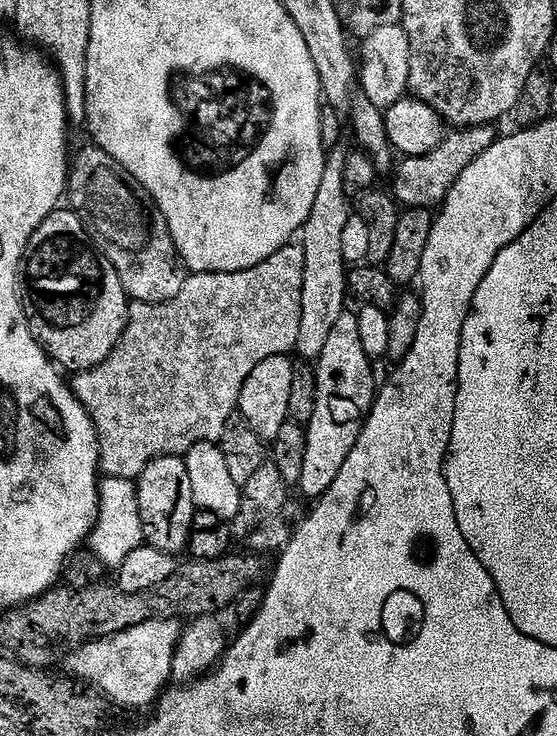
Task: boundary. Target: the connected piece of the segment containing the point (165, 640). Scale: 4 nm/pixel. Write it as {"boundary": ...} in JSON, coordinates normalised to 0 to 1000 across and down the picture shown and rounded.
{"boundary":[[[271,842],[255,845],[233,856],[219,856],[192,870],[165,870],[163,874],[131,886],[126,893],[127,917],[163,932],[189,951],[223,962],[259,962],[278,958],[309,924],[309,890],[323,876],[325,849],[312,842]]]}

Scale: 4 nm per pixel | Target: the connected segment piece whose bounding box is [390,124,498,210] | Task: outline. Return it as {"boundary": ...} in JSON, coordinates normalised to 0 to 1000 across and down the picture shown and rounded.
{"boundary":[[[874,168],[856,174],[811,177],[799,183],[785,201],[772,204],[772,209],[720,216],[709,224],[711,240],[704,245],[704,255],[700,254],[702,265],[713,279],[724,280],[727,284],[788,284],[795,279],[797,270],[803,269],[804,260],[817,253],[822,242],[837,231],[837,226],[844,226],[844,220],[851,220],[860,212],[873,209],[873,204],[880,204],[880,198],[890,196],[894,189],[890,177],[889,173]]]}

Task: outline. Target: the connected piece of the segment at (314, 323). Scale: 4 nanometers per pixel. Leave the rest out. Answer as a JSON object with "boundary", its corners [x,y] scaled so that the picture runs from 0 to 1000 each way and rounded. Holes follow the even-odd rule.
{"boundary":[[[612,198],[587,208],[578,231],[578,253],[564,269],[557,296],[542,311],[542,336],[546,340],[546,376],[542,378],[542,410],[539,412],[539,442],[530,477],[539,478],[540,490],[566,492],[575,488],[585,463],[607,432],[621,421],[618,401],[628,397],[625,383],[627,365],[614,351],[614,318],[628,292],[628,264],[618,253],[614,235],[621,232],[621,215],[627,202]],[[627,272],[627,277],[625,277]],[[555,489],[555,490],[553,490]]]}

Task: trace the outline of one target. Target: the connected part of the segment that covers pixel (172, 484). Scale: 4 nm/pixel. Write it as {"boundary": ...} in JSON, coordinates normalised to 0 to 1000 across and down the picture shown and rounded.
{"boundary":[[[293,620],[269,628],[262,639],[255,639],[242,659],[248,698],[255,704],[264,743],[321,757],[336,746],[355,700],[348,671],[341,667],[341,644],[334,644],[330,621]]]}

